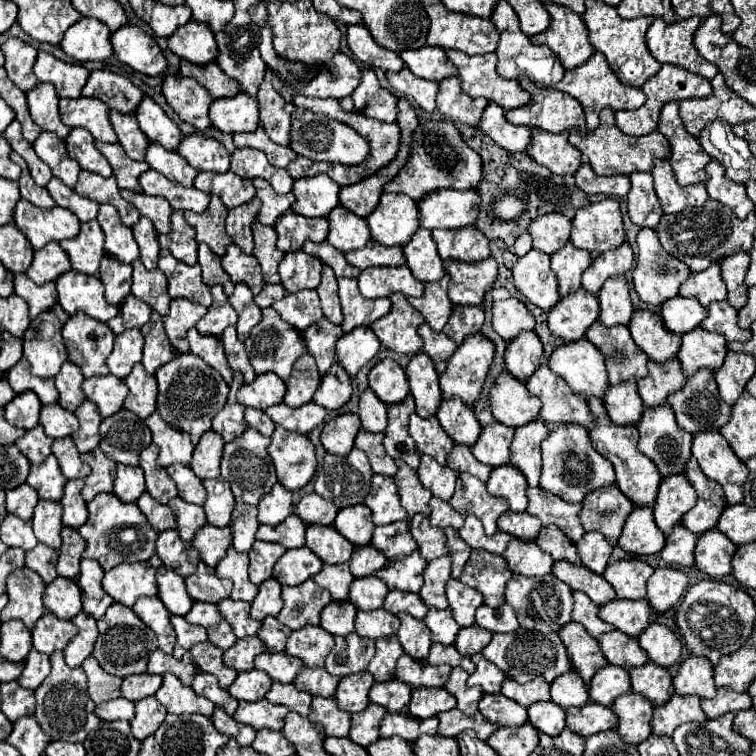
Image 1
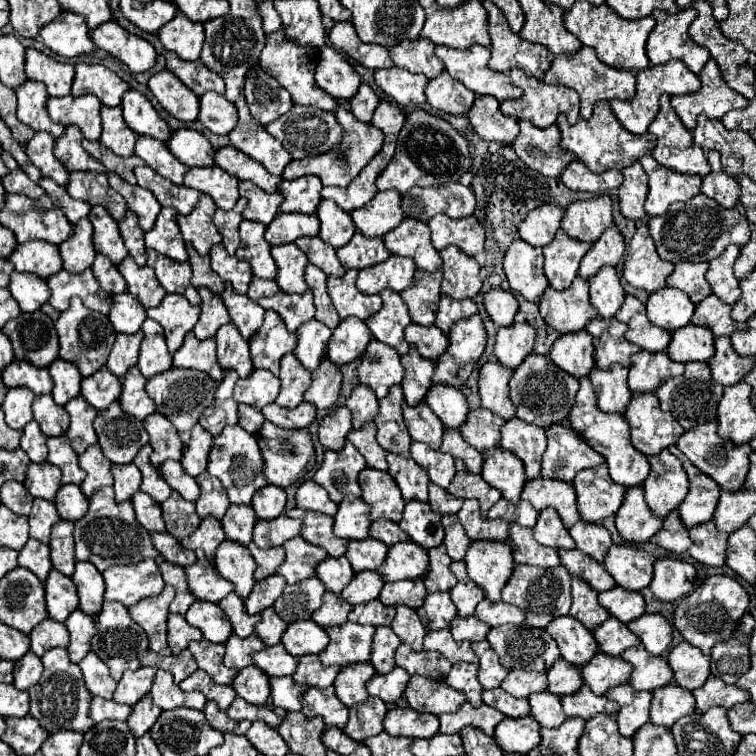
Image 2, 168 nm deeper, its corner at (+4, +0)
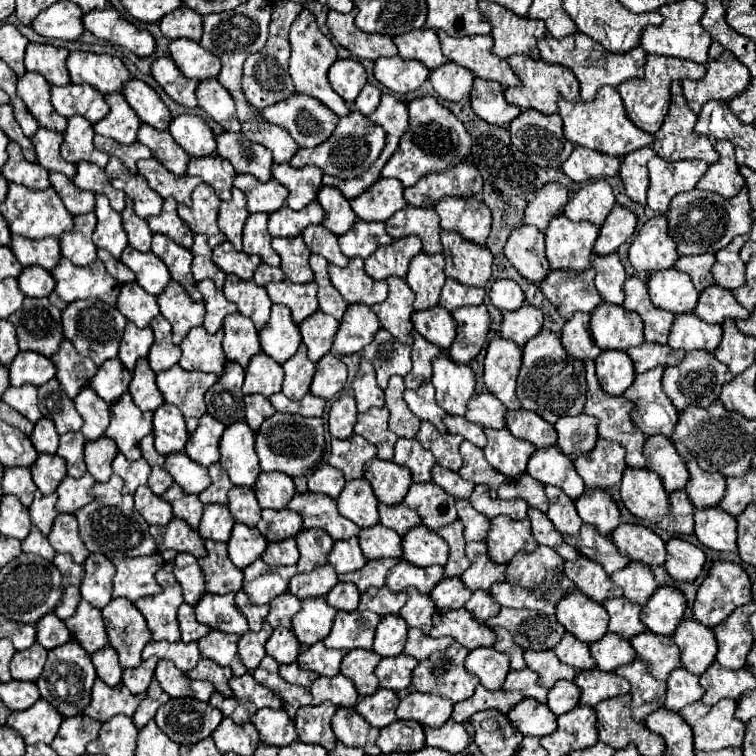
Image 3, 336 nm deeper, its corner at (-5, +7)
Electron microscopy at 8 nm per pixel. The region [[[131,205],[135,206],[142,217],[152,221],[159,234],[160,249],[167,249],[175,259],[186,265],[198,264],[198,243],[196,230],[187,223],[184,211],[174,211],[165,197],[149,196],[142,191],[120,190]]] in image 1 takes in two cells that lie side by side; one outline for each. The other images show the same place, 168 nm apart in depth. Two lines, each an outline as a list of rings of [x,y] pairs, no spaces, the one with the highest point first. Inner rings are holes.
[[[120,190],[122,195],[131,205],[135,206],[142,217],[146,217],[152,221],[157,234],[171,233],[171,214],[173,208],[169,205],[169,201],[165,197],[149,196],[142,191]]]
[[[173,210],[171,214],[171,233],[159,234],[160,249],[167,249],[175,259],[186,265],[198,264],[198,243],[195,240],[196,230],[187,223],[184,211]]]

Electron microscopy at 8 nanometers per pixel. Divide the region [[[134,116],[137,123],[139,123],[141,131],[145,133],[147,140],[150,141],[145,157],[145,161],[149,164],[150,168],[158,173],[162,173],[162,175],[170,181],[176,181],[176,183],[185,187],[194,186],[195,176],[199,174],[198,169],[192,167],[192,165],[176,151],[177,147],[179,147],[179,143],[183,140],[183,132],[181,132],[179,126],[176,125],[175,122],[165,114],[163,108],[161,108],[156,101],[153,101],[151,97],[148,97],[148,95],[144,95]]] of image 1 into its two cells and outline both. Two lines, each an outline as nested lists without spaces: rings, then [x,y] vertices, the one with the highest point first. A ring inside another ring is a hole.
[[[144,95],[134,116],[147,140],[163,145],[167,151],[176,151],[183,140],[183,132],[156,101]]]
[[[150,142],[145,161],[166,179],[185,187],[194,186],[195,176],[199,174],[198,169],[192,167],[177,151],[167,151],[159,143]]]

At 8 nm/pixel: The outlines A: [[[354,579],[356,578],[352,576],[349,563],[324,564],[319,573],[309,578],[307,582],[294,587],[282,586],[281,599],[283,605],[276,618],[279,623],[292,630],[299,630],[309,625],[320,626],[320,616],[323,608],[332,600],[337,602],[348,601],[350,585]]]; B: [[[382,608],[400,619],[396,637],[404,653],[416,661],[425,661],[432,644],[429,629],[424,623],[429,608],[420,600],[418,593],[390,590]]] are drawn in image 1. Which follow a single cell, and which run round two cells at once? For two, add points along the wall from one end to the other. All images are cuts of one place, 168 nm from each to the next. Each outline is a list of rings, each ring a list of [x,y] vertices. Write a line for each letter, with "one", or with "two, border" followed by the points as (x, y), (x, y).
A: two, border (312, 577), (329, 594), (331, 600)
B: two, border (397, 615), (401, 612), (407, 612), (416, 619), (423, 620)

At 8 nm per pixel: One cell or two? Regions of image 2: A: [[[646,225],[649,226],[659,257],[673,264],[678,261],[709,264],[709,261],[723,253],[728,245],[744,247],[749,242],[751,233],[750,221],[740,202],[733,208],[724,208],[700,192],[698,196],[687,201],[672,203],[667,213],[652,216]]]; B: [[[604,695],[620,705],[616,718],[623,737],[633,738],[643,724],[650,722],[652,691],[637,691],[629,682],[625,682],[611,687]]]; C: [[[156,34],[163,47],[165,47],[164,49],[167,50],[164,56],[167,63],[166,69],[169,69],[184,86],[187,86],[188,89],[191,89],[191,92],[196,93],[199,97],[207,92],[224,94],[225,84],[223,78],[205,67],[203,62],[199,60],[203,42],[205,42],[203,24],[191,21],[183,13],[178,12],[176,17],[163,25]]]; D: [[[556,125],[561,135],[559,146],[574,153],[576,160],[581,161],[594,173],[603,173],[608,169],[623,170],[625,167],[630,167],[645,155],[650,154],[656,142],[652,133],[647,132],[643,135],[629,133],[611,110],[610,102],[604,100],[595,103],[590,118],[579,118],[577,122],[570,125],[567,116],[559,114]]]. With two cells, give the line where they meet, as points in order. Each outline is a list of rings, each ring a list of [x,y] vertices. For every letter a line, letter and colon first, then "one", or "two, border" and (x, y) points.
A: one
B: one
C: two, border (167, 51), (171, 50), (185, 60), (198, 58)
D: one

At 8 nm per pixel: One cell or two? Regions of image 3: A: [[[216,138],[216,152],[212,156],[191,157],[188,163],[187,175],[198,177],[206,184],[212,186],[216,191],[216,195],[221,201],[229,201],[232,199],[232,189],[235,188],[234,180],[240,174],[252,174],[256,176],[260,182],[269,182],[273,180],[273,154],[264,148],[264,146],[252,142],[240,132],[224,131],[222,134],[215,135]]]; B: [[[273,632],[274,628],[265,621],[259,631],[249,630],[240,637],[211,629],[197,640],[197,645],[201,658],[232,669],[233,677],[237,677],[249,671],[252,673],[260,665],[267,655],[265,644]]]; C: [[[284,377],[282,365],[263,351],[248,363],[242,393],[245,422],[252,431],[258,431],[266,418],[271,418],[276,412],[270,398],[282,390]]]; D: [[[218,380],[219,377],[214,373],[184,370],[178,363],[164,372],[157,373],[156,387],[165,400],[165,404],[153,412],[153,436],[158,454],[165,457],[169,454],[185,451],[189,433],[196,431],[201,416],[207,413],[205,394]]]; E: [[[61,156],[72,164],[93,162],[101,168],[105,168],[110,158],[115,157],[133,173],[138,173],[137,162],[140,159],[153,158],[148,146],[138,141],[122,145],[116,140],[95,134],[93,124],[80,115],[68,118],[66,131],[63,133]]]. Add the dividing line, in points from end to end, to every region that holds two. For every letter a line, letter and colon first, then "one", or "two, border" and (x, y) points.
A: two, border (215, 155), (223, 157), (237, 174)
B: two, border (239, 637), (236, 643), (236, 654), (248, 671)
C: two, border (243, 395), (259, 393), (269, 399)
D: two, border (165, 403), (172, 403), (177, 407), (183, 415), (185, 428), (189, 432)
E: two, border (95, 134), (92, 139), (93, 144), (111, 156)

